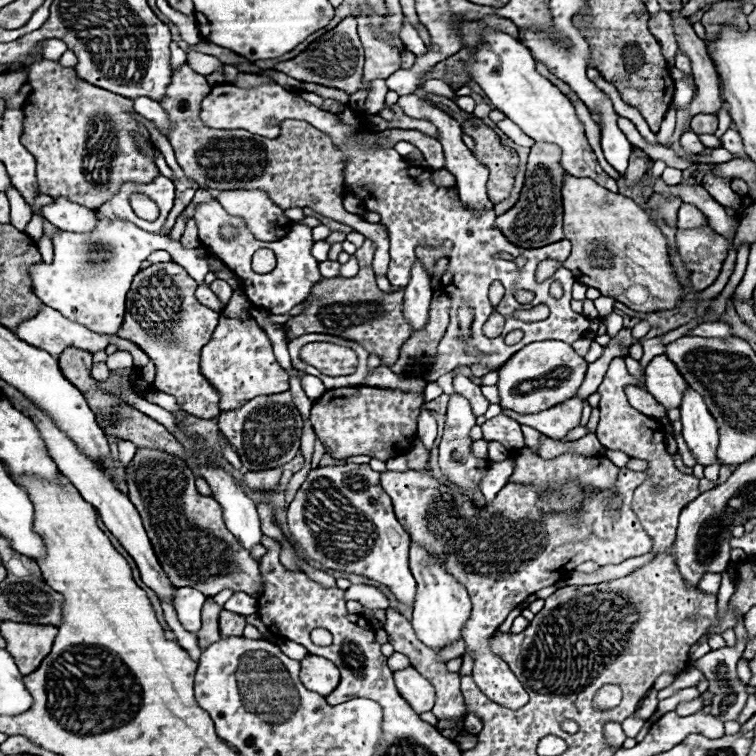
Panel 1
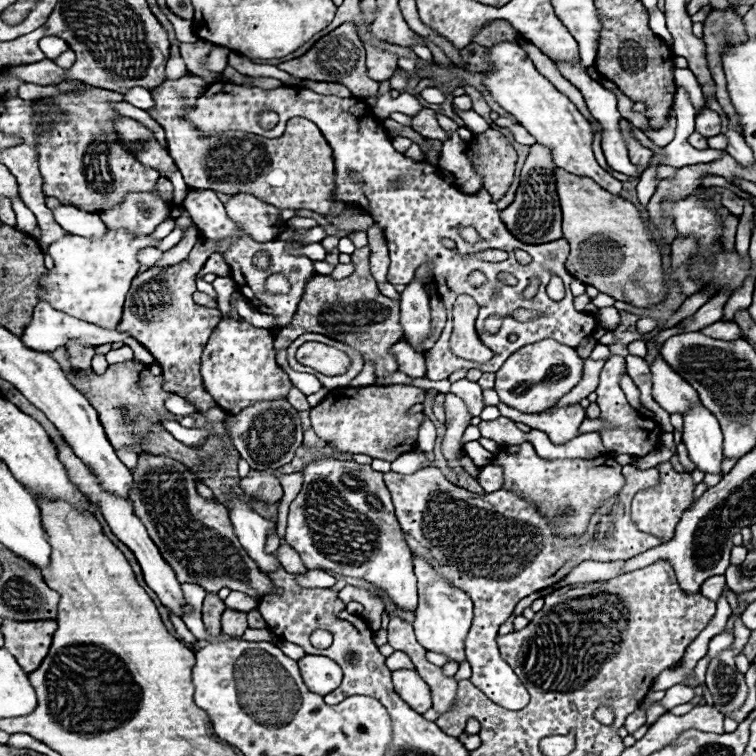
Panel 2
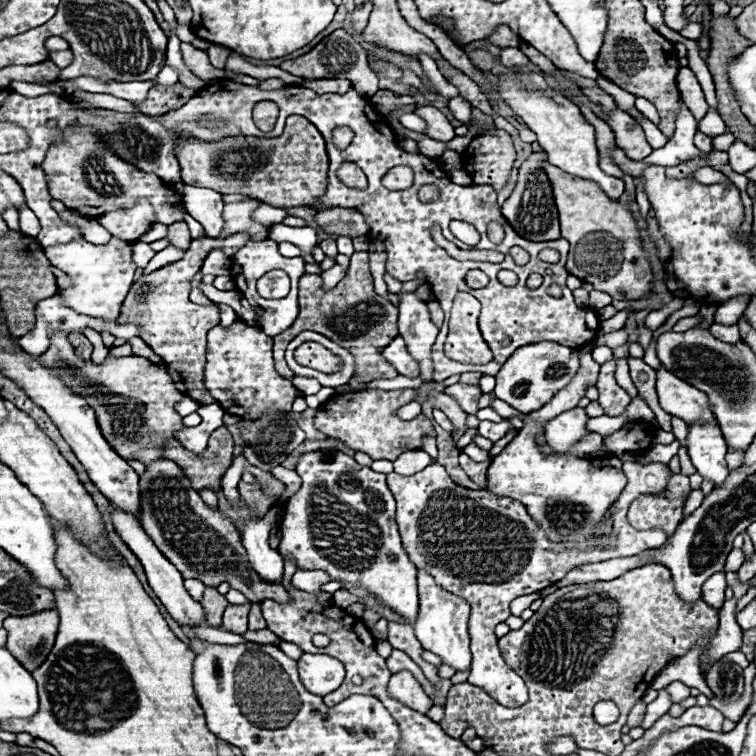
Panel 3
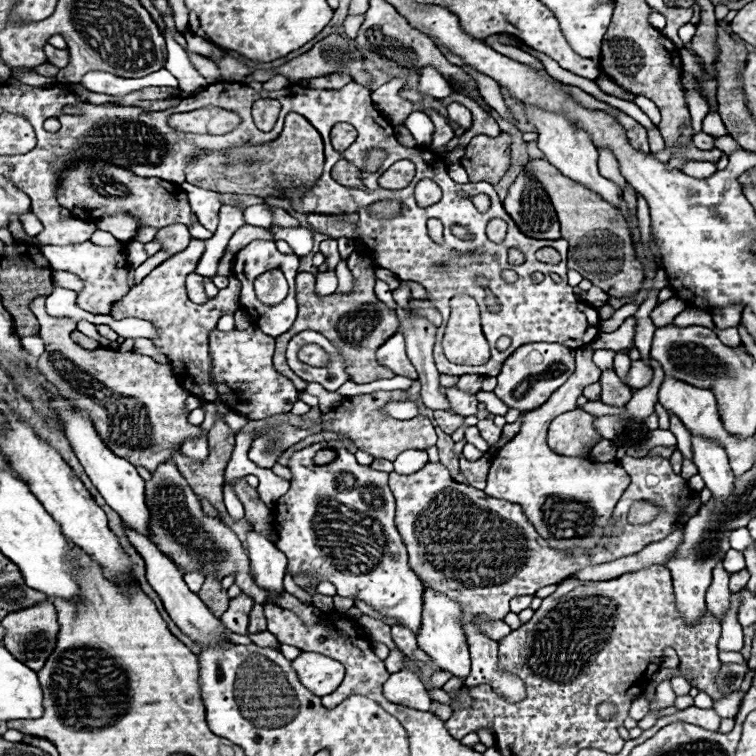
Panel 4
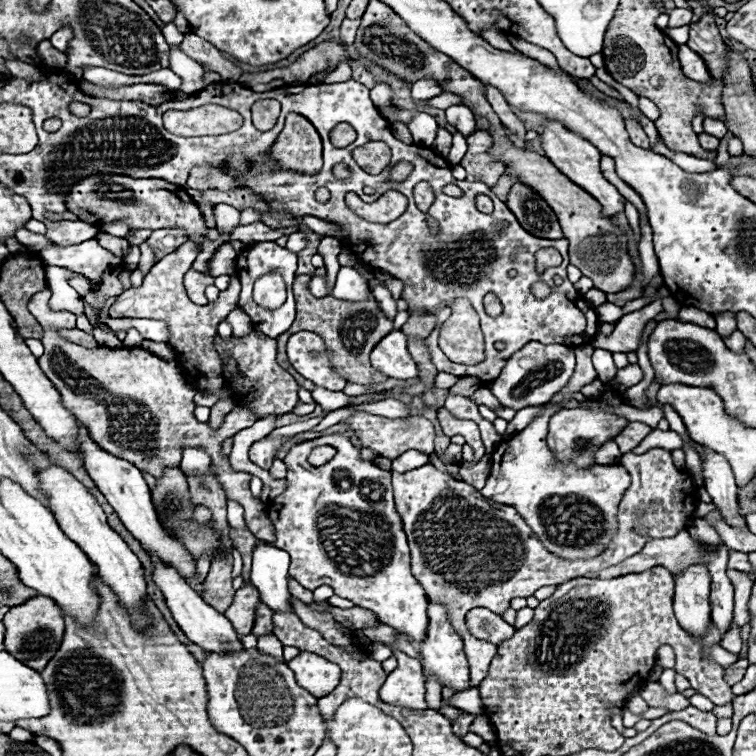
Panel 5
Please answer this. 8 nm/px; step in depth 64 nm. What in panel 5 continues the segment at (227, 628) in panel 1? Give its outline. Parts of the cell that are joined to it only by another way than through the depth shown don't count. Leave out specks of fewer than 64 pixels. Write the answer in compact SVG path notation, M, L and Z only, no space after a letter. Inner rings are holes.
M242 586L234 600L232 600L232 606L224 612L224 616L230 620L232 628L238 632L238 634L248 634L252 632L252 624L254 624L254 610L258 606L260 598L258 598L258 592L254 586Z

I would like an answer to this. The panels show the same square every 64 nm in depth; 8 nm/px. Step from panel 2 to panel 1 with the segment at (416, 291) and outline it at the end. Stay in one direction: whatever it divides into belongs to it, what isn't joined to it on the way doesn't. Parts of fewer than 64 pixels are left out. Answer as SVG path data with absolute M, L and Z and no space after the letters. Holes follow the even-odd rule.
M416 260L410 270L410 284L406 286L406 294L404 294L406 320L410 322L412 330L420 330L426 324L430 298L432 298L430 276L422 268L420 260Z

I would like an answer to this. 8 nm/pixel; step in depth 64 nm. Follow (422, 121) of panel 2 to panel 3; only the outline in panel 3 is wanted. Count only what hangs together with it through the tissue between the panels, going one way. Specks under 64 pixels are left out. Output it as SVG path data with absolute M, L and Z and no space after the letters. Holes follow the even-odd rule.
M420 106L420 108L416 108L416 114L422 120L426 120L426 136L430 136L432 140L450 142L456 136L454 128L446 120L446 116L440 110L436 110L434 106Z

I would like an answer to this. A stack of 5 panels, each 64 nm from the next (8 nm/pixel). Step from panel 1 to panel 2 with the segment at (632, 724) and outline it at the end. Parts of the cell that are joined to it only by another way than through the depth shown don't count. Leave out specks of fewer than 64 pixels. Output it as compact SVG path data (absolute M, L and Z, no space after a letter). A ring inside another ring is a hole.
M636 710L636 712L632 712L628 718L626 718L626 722L624 722L624 728L628 730L628 734L634 734L640 726L644 726L646 724L646 714L644 714L644 710Z

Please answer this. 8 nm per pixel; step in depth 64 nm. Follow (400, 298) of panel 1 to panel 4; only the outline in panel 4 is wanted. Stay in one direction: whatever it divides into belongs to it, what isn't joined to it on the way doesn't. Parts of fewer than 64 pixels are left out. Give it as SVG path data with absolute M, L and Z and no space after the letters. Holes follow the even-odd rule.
M354 250L350 256L350 272L356 276L356 286L348 294L330 294L330 296L318 296L314 290L316 276L310 272L300 272L296 276L296 300L298 300L298 318L292 324L292 328L276 338L276 352L274 352L274 368L292 380L292 372L288 368L285 351L288 340L296 336L302 330L316 330L324 334L336 348L346 356L346 366L350 380L356 384L366 384L372 380L390 378L392 372L388 372L384 366L376 362L376 350L398 332L398 318L396 310L382 304L374 294L374 268L372 260L366 252Z

